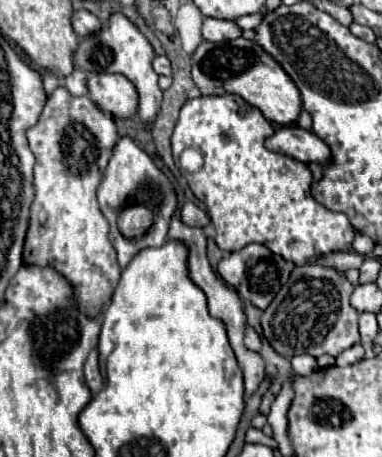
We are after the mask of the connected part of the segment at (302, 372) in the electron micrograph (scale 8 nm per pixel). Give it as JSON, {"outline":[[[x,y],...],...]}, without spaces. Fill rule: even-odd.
{"outline":[[[307,354],[293,356],[291,358],[291,366],[293,366],[295,376],[307,376],[307,374],[311,374],[317,368],[317,360],[313,356],[307,356]]]}

